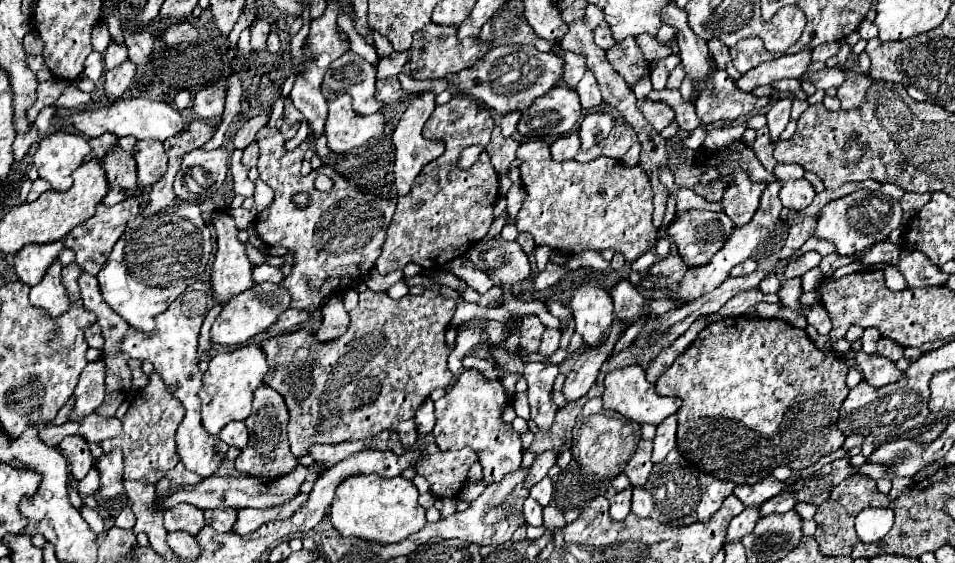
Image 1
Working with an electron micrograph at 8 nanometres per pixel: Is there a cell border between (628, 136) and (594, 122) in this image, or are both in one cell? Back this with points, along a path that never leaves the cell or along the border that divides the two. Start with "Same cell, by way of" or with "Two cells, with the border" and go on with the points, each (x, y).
Two cells, with the border (582, 150), (590, 149), (601, 143), (611, 132), (614, 122)

